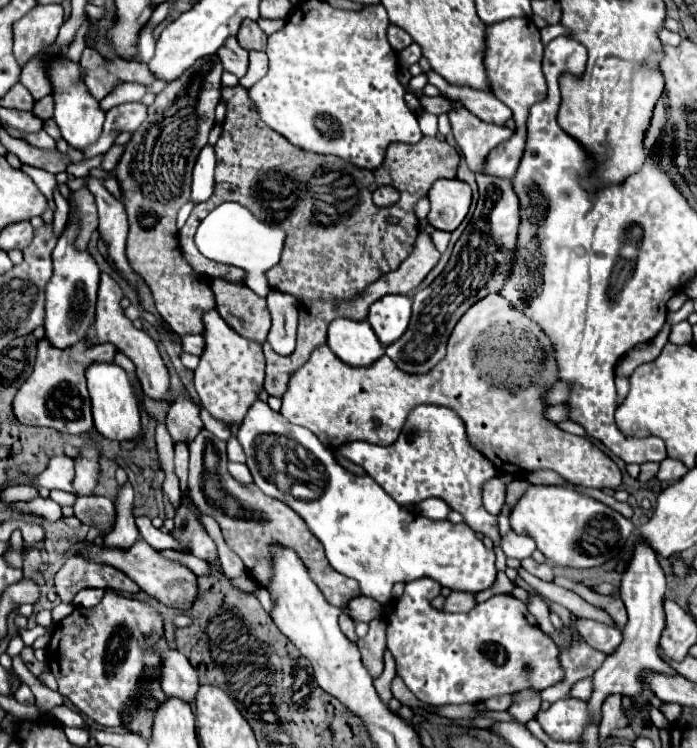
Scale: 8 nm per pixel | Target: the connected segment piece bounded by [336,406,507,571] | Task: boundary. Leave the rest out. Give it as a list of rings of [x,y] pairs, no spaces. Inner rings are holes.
[[[419,406],[409,414],[397,442],[391,446],[384,448],[369,442],[349,442],[338,448],[336,454],[365,468],[373,480],[379,480],[379,484],[383,484],[383,488],[387,488],[387,492],[399,500],[399,504],[419,504],[431,496],[445,500],[453,510],[465,516],[465,524],[493,540],[496,568],[506,570],[507,559],[501,550],[497,516],[489,514],[481,502],[483,484],[491,480],[497,470],[493,468],[491,460],[487,460],[467,442],[465,424],[455,412],[441,406]]]

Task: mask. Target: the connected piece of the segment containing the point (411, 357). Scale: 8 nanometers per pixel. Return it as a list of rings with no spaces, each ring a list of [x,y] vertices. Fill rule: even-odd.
[[[477,174],[479,200],[471,216],[471,222],[463,236],[457,240],[447,268],[431,282],[429,288],[419,290],[413,296],[413,316],[407,332],[391,346],[385,354],[405,372],[427,372],[445,356],[447,340],[453,332],[457,320],[487,294],[499,292],[511,276],[511,266],[515,264],[519,224],[521,224],[521,204],[515,194],[513,182],[489,174]]]

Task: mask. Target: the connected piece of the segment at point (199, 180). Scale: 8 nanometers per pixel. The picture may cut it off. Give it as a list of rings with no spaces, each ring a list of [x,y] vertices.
[[[205,144],[203,150],[197,156],[195,168],[193,168],[193,190],[191,200],[193,202],[205,202],[213,192],[213,170],[215,170],[215,148],[211,144]]]

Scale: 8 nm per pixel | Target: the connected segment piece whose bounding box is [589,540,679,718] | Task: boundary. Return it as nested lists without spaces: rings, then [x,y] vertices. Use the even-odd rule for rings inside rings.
[[[639,540],[635,544],[635,550],[631,554],[631,560],[627,568],[621,572],[621,600],[625,602],[629,622],[623,628],[623,642],[617,646],[617,650],[603,662],[603,666],[593,674],[593,696],[589,698],[591,712],[595,718],[599,718],[601,704],[607,694],[621,694],[621,696],[639,696],[643,692],[643,678],[647,672],[655,670],[664,674],[679,674],[675,668],[666,664],[657,653],[659,638],[665,628],[665,612],[663,612],[663,600],[665,600],[665,572],[659,566],[657,554],[649,544]]]

